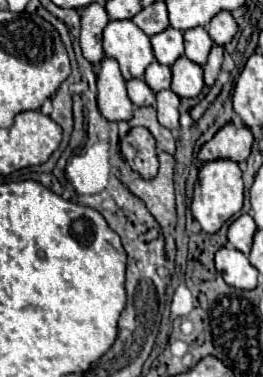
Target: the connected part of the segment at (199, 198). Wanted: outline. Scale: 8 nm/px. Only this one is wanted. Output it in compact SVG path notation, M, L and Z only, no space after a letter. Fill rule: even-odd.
M210 160L200 166L192 198L192 216L200 222L204 232L208 234L216 232L222 226L222 222L226 222L232 214L240 212L242 200L244 200L244 184L240 164L234 164L234 160Z

